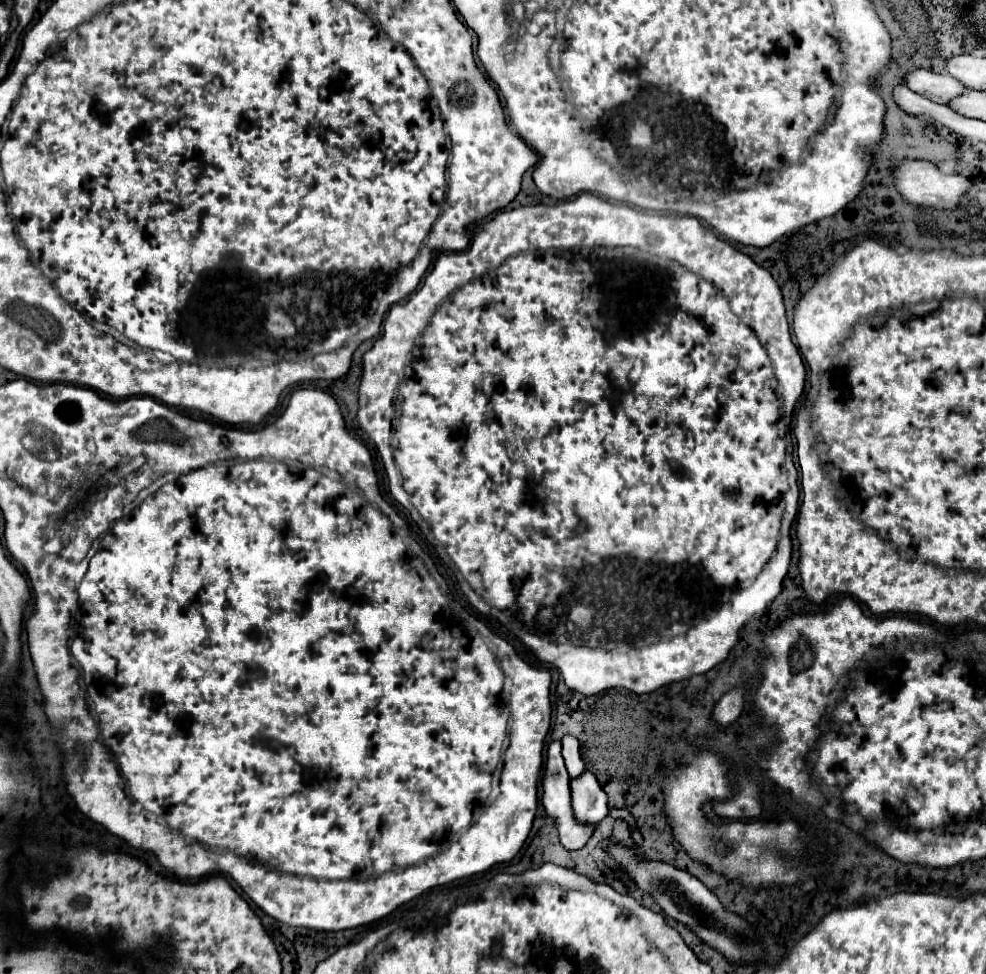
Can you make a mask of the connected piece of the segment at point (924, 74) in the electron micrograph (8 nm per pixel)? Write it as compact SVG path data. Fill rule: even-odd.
M917 69L907 77L907 87L935 103L949 103L951 99L959 97L961 93L967 93L969 89L961 85L955 77L949 77L947 73L931 73L927 69Z

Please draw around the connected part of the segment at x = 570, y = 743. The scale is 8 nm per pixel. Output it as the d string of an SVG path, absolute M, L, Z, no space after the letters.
M565 735L561 739L561 743L563 743L563 759L565 759L567 771L573 779L573 777L581 775L581 771L585 771L585 763L583 763L581 753L579 753L579 741L573 735Z

